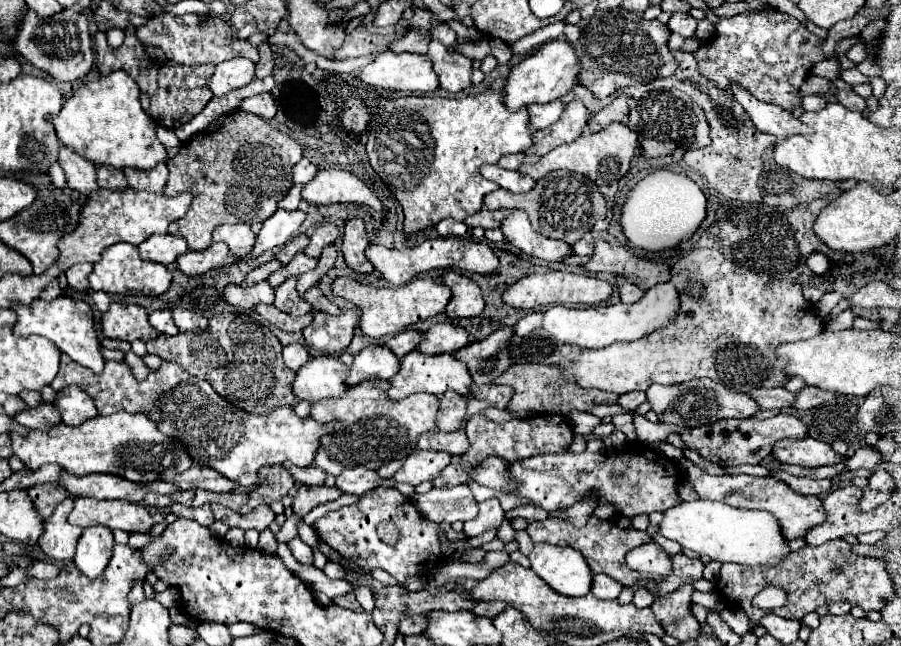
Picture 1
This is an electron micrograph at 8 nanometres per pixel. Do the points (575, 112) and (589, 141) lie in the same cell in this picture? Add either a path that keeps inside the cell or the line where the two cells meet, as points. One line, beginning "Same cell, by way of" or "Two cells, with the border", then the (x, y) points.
Two cells, with the border (538, 158), (549, 154), (558, 146), (573, 142), (587, 130)

